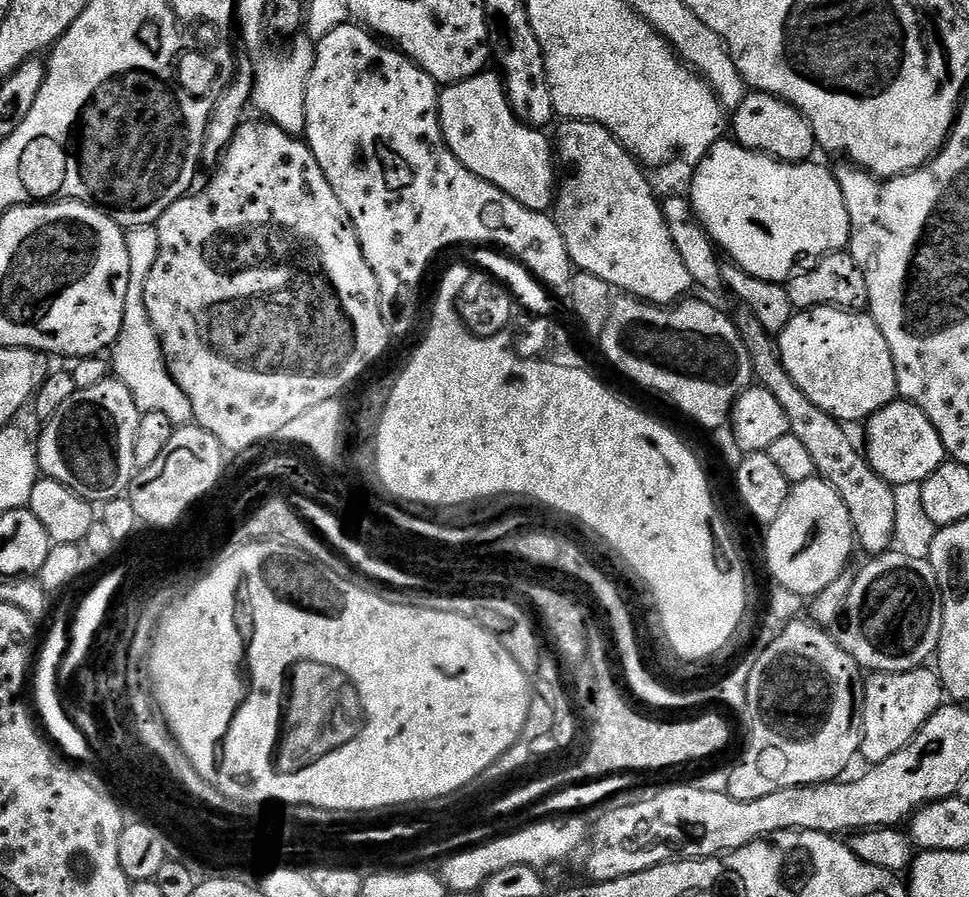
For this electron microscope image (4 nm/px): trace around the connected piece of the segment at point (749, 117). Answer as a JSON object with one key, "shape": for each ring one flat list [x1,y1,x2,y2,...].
{"shape":[[755,90,749,91,743,102,731,113,730,132,735,143,743,148,748,148,751,152,763,152,765,156,785,160,787,164,811,161,812,151,817,151,818,148,810,122,795,106,776,96]]}

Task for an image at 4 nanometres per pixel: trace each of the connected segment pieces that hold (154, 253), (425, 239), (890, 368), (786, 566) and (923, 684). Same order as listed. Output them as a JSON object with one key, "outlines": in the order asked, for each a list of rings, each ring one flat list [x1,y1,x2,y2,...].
{"outlines":[[[147,224,127,229,126,235,128,238,126,250,130,250,130,286,126,290,126,310,122,318,122,330,110,349,112,368,116,371,113,373,115,379,121,380,126,386,126,390,130,390,141,413,166,414,166,418,170,418,173,426,184,426,192,420,190,398,186,398,186,394,182,394,178,382,174,382,174,378,170,374,144,301,146,278,154,270,154,266,162,256,160,229]],[[347,22,342,24,332,33,327,34,324,40,316,44,316,61,312,67,312,73,308,79,308,89,306,90,306,126,303,135,306,137,306,143,310,146,314,158,318,158,318,166,322,166,330,186,334,186,334,194,338,194,338,202,342,202,348,219,356,227,364,257,370,268,374,270,375,278,378,280,379,292,383,292,390,298,390,296,394,296,396,290,402,290,402,286,406,286,406,284,418,288,432,258,438,255,443,248,450,247,451,244,495,246,497,249,511,254,517,261,520,259,529,268,525,269,539,283,541,280,548,288,567,289,572,282,574,265,566,250,566,242,562,242,562,234,558,230,555,219,547,211,536,212,534,209,520,205,514,198,506,195,503,190,496,188,482,178,478,178,470,170,466,170,466,166,462,166,462,162,458,162,458,158,454,158,454,154,446,146,444,135,440,129,440,94,441,89,436,81,430,78,430,74,423,72,403,52,381,42,373,33,361,27,359,23]],[[805,308,797,311,792,320,778,334,780,361,786,366,786,374,794,378,794,386,834,419,867,421,878,410,897,399,896,367,890,354,890,346,880,327,872,321,871,315,860,310,847,308]],[[822,479,791,485,782,514,767,525,766,532,764,556,768,559,769,574,777,585,803,598,826,590,849,567,852,544,854,548,852,519,836,489]],[[932,666,909,672,874,672,867,678,862,684,859,755,873,765,905,748,945,703,946,693,939,672]]]}

